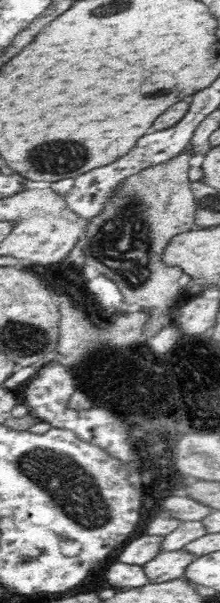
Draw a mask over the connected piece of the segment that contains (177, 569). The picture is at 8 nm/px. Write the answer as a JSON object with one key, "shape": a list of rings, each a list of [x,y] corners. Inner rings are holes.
{"shape":[[[185,550],[162,551],[155,559],[147,561],[142,566],[151,583],[163,583],[163,581],[183,578],[187,565],[193,563],[195,558]]]}

